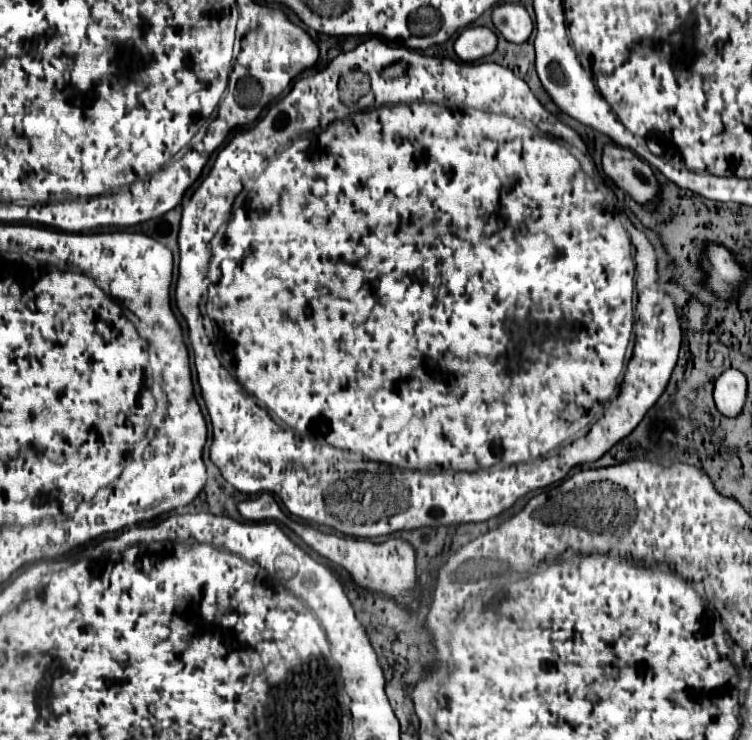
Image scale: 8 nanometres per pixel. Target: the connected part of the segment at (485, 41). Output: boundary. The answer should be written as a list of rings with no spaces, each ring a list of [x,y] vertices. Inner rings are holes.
[[[482,26],[464,28],[454,42],[454,52],[464,62],[484,58],[494,50],[496,50],[496,34],[490,28],[482,28]]]

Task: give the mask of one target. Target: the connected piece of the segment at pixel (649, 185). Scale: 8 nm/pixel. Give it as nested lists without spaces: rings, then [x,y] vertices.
[[[606,144],[602,152],[602,170],[638,204],[648,204],[658,190],[652,168],[634,152],[616,144]]]

